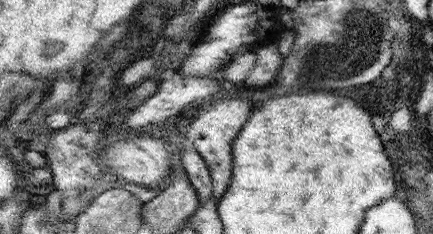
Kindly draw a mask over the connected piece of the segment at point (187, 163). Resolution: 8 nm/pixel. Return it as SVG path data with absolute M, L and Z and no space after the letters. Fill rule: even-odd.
M182 148L180 152L180 162L182 162L182 168L184 172L188 174L196 194L198 194L198 200L200 200L200 206L212 196L212 176L208 172L208 166L204 162L204 158L200 156L200 152L196 152L196 148Z

